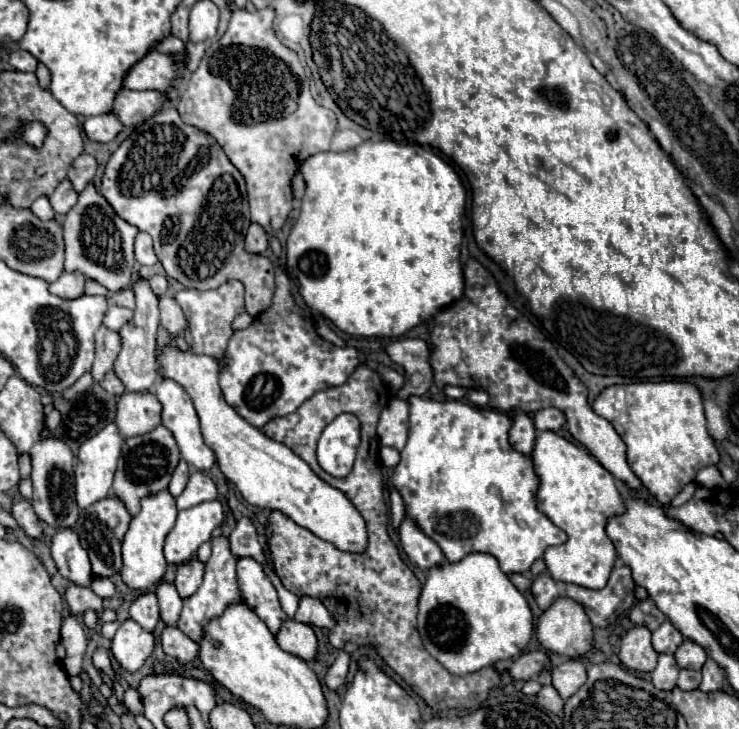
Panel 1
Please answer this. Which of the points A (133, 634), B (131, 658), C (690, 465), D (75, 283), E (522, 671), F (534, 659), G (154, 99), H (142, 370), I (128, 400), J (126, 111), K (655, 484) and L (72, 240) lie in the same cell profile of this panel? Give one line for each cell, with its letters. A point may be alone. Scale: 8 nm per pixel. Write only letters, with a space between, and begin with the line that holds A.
A B
C K
D
E F
G J
H
I
L

